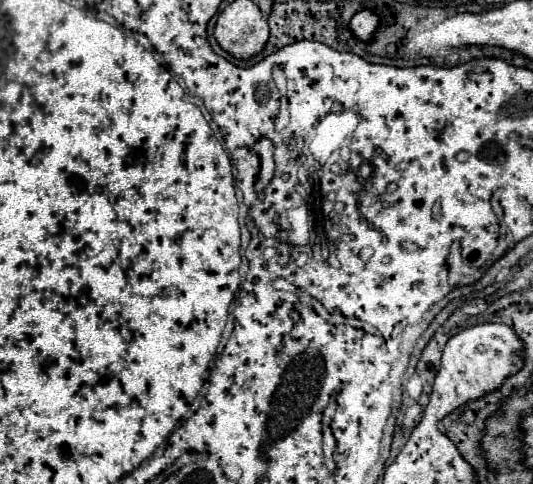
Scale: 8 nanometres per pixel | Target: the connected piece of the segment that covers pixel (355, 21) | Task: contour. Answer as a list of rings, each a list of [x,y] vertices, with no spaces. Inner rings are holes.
[[[363,8],[353,14],[353,18],[349,22],[349,30],[353,32],[353,36],[357,40],[369,44],[369,42],[373,42],[373,36],[379,30],[379,16],[373,10]]]

